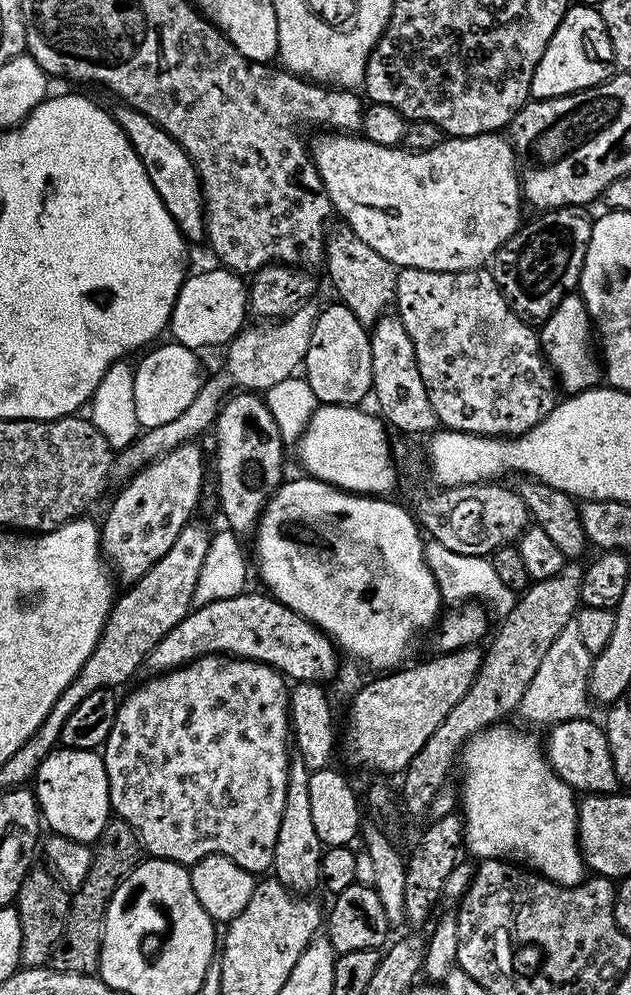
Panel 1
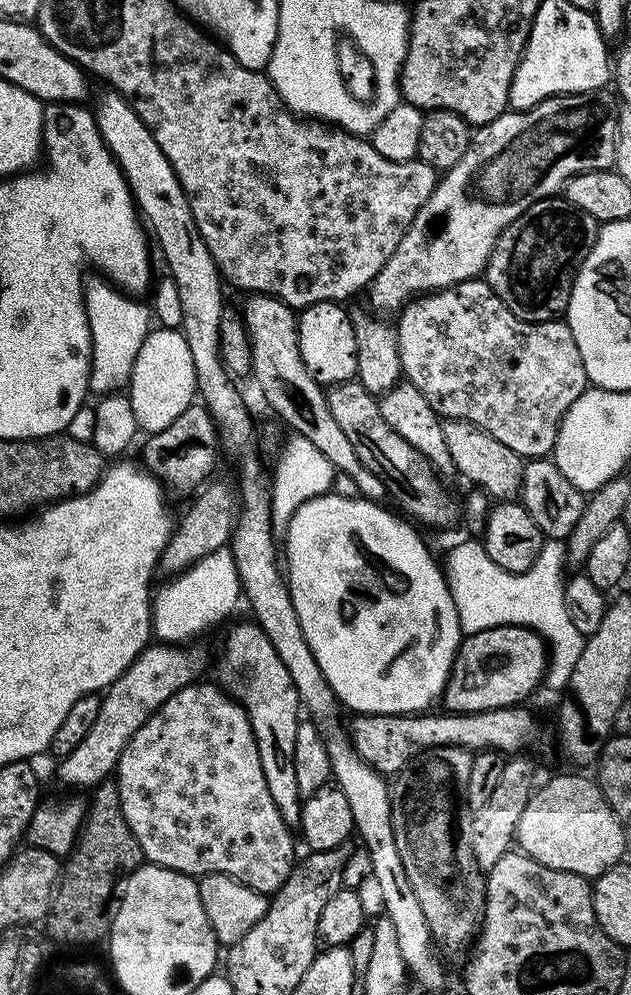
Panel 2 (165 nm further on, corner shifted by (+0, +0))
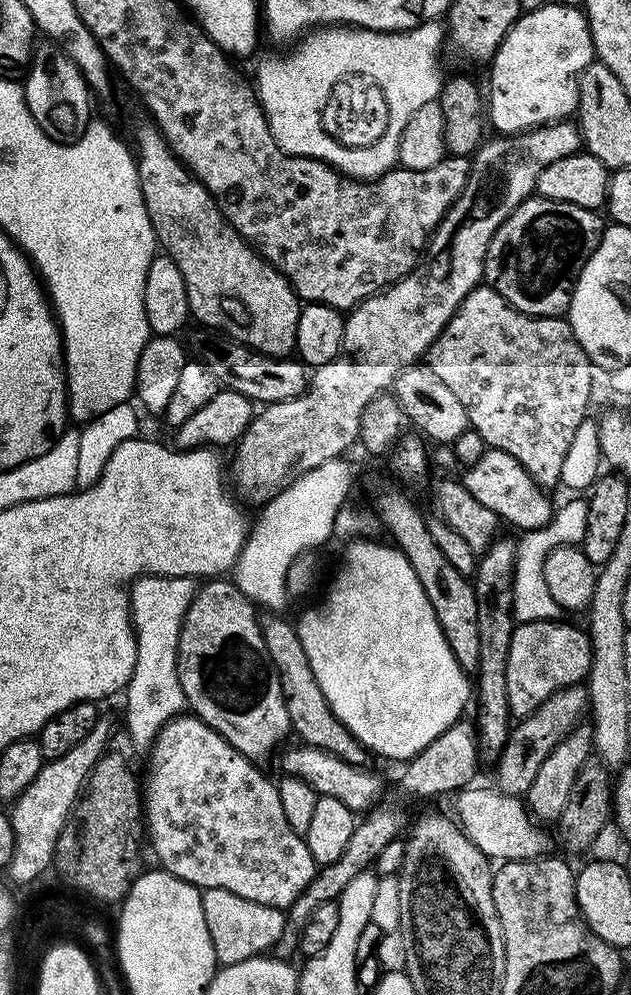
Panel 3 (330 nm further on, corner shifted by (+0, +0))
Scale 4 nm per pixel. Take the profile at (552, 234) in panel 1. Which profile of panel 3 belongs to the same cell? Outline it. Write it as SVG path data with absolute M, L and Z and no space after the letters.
M539 194L523 200L512 211L510 218L502 222L486 250L484 280L487 287L502 294L511 308L517 308L527 316L563 317L572 301L572 291L576 289L584 264L592 257L592 249L597 248L604 237L606 220L600 215L599 211L574 206L570 202L548 200Z

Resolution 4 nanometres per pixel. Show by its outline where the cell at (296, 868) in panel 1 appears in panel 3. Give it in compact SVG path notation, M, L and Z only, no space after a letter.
M212 578L207 582L201 583L196 597L190 602L190 606L184 615L176 661L178 662L178 682L182 682L182 690L184 691L187 707L202 722L206 722L206 726L210 726L218 734L222 734L222 738L226 738L226 742L230 742L230 746L237 748L247 760L264 762L260 760L266 759L287 736L290 736L292 727L290 726L290 714L286 714L286 702L282 698L282 686L278 678L278 670L274 666L274 662L270 662L270 654L266 650L266 642L262 638L262 630L260 629L260 620L258 615L256 616L255 611L257 612L257 609L254 607L253 602L244 596L242 590L236 588L231 579Z

